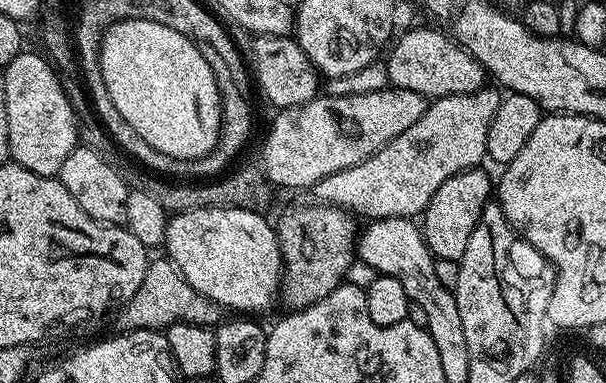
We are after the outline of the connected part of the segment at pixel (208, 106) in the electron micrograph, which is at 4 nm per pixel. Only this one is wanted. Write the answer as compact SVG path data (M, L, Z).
M125 19L107 27L98 48L100 73L112 105L160 153L173 159L199 159L210 154L221 131L222 107L216 77L194 40L156 21Z

